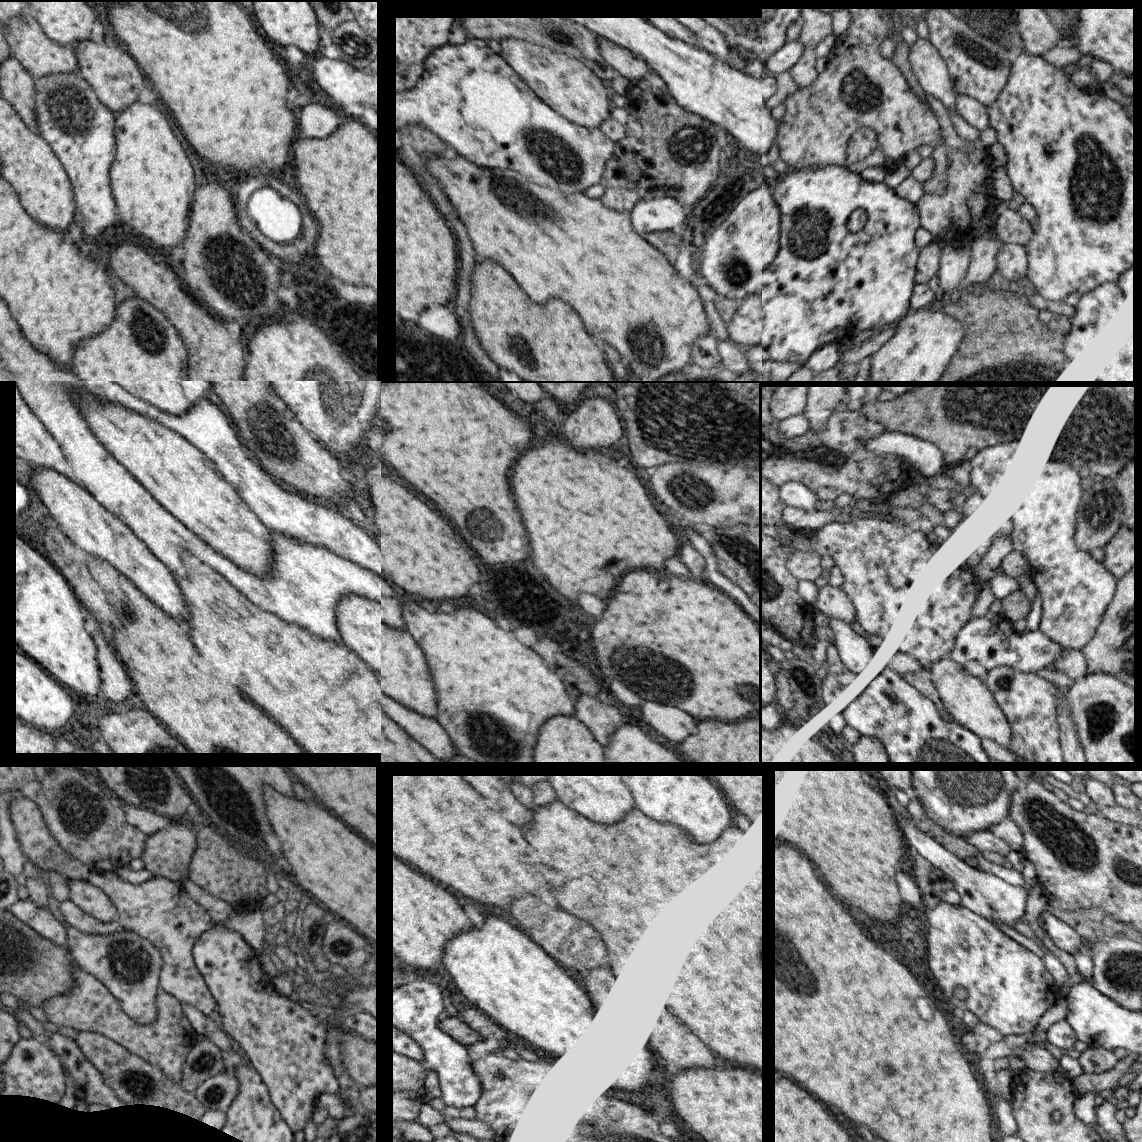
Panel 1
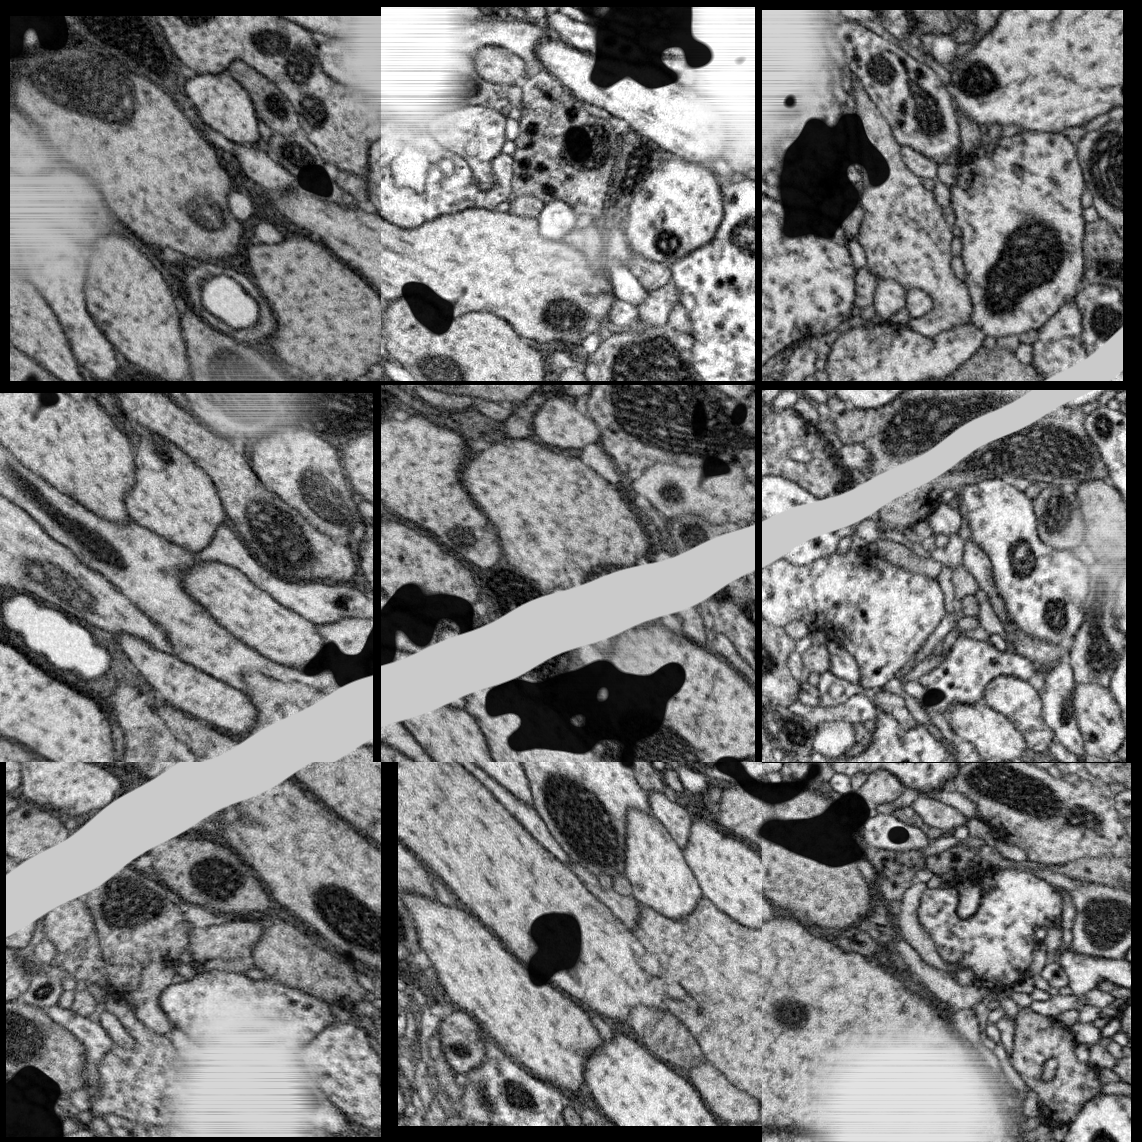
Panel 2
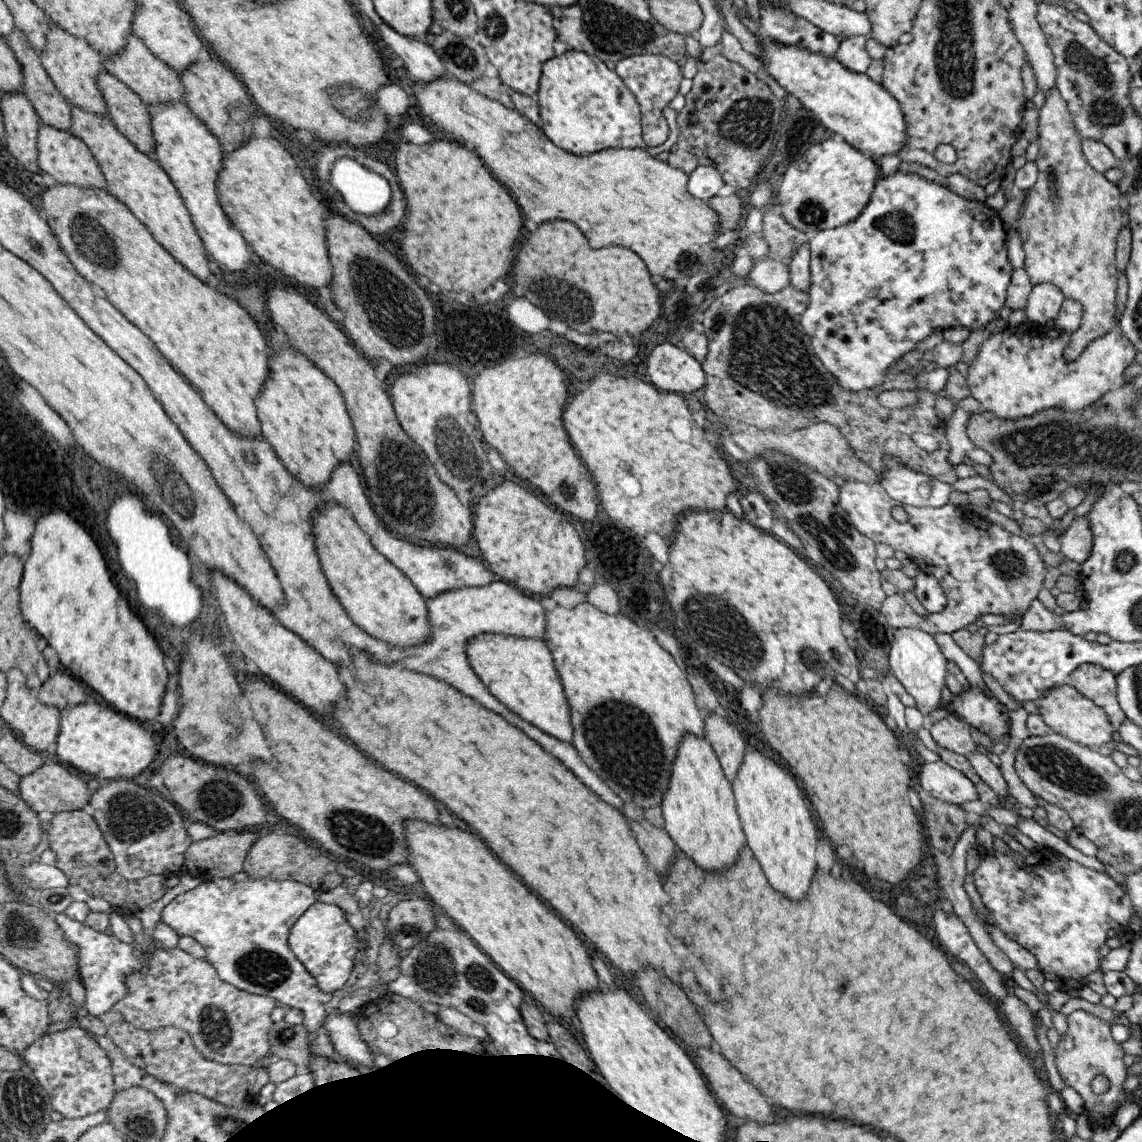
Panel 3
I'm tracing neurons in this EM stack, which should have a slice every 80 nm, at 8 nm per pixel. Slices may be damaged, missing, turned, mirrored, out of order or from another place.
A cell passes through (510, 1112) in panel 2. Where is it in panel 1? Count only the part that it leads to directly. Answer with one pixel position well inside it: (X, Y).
(416, 1007)

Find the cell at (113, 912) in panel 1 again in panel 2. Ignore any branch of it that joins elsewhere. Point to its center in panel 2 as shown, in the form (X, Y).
(158, 976)

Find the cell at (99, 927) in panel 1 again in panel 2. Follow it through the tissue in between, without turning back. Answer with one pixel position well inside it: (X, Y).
(144, 1084)

